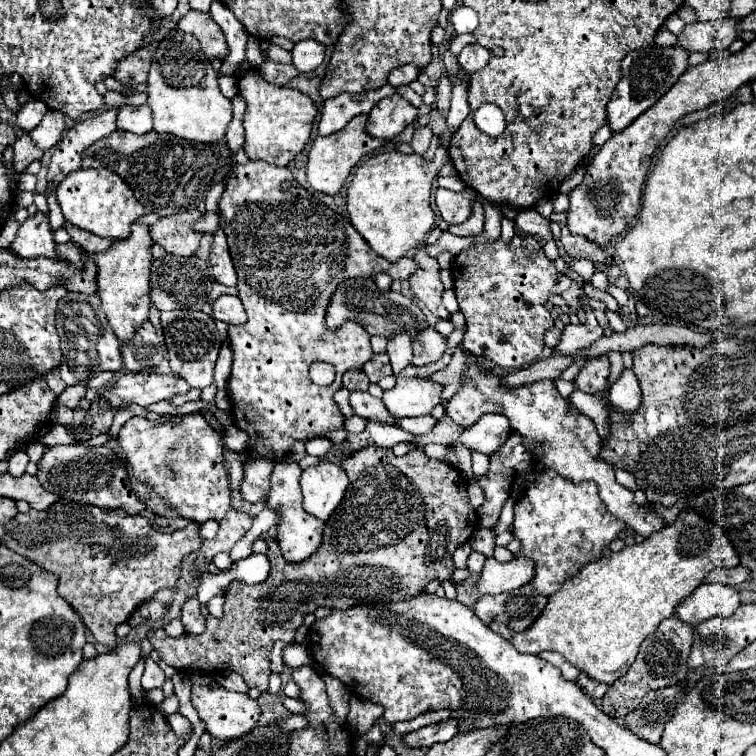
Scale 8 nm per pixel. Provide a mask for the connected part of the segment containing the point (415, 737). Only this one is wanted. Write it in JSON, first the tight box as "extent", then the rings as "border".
{"extent":[401,720,455,748],"border":[[[445,720],[445,722],[437,722],[437,724],[429,724],[423,726],[415,732],[409,732],[401,738],[401,742],[407,748],[421,748],[421,746],[431,746],[435,742],[445,742],[451,740],[451,736],[455,736],[455,720]]]}

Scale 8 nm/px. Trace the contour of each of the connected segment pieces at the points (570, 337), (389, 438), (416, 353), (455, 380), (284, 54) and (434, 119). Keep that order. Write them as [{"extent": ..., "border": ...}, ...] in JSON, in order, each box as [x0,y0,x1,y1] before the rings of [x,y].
[{"extent":[553,312,603,356],"border":[[[587,312],[585,324],[565,324],[563,336],[561,336],[559,344],[553,348],[553,352],[565,354],[565,356],[575,356],[577,352],[591,346],[601,336],[603,336],[603,330],[599,328],[593,312]]]},{"extent":[367,420,415,448],"border":[[[375,420],[367,422],[367,432],[371,434],[377,446],[385,446],[385,448],[393,448],[397,442],[415,442],[415,438],[405,430],[391,424],[379,424]]]},{"extent":[413,328,447,366],"border":[[[425,328],[413,342],[413,364],[423,366],[429,362],[437,362],[445,354],[445,350],[447,338],[435,328]]]},{"extent":[431,348,471,400],"border":[[[457,348],[449,366],[431,376],[433,380],[443,382],[443,400],[449,400],[463,386],[463,374],[465,374],[465,366],[469,360],[471,360],[469,354],[465,354],[461,348]]]},{"extent":[267,44,291,64],"border":[[[269,44],[269,48],[267,48],[267,58],[273,60],[273,62],[289,64],[289,62],[291,62],[291,52],[289,52],[289,50],[283,50],[283,48],[277,46],[277,44]]]},{"extent":[427,108,451,146],"border":[[[431,108],[429,112],[429,124],[427,124],[435,136],[443,136],[443,146],[449,146],[449,138],[451,138],[451,132],[447,128],[447,122],[445,122],[445,116],[437,110],[437,108]]]}]

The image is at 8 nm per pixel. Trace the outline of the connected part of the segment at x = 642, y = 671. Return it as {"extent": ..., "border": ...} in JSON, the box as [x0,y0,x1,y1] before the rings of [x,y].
{"extent":[601,616,693,718],"border":[[[675,616],[665,618],[659,624],[657,632],[649,634],[643,640],[639,654],[637,654],[635,662],[631,664],[631,668],[627,670],[627,674],[617,678],[607,688],[605,696],[601,698],[601,710],[607,712],[607,716],[611,716],[611,718],[623,718],[627,712],[631,712],[639,706],[639,700],[649,690],[659,690],[659,688],[681,684],[687,676],[687,656],[689,656],[691,644],[693,644],[693,626],[681,622]]]}

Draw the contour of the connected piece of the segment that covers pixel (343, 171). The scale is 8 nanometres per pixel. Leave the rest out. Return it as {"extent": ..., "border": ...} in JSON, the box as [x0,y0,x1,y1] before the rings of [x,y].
{"extent":[307,116,383,196],"border":[[[355,116],[343,130],[339,130],[337,134],[331,134],[331,136],[317,136],[313,140],[313,146],[309,150],[309,156],[307,156],[307,182],[311,184],[313,190],[317,192],[325,192],[329,196],[335,196],[345,178],[351,174],[351,170],[357,166],[357,162],[371,154],[373,150],[381,148],[383,142],[377,140],[377,138],[371,138],[367,132],[365,132],[365,122],[367,122],[367,116]]]}

